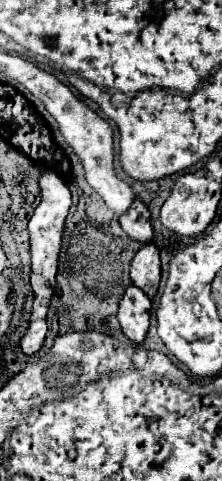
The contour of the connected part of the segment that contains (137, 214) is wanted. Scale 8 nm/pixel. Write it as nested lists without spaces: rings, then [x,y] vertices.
[[[136,198],[132,202],[128,212],[120,214],[120,226],[130,238],[134,238],[134,240],[138,240],[142,244],[150,242],[152,236],[154,236],[152,224],[150,224],[150,212],[148,212],[146,204],[140,198]]]

